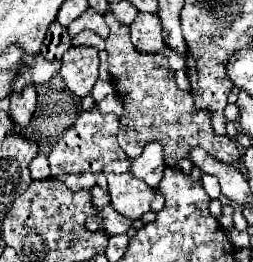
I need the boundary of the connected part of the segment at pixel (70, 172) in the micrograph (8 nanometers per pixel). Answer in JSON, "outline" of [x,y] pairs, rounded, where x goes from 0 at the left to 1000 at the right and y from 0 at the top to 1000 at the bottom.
{"outline":[[[209,290],[202,313],[178,313],[146,336],[146,420],[130,435],[130,466],[115,473],[130,511],[194,557],[194,626],[202,672],[241,687],[273,725],[360,725],[375,710],[383,664],[439,611],[470,611],[486,595],[462,550],[470,443],[399,435],[383,405],[352,427],[320,412],[320,374],[257,328],[241,290]]]}

